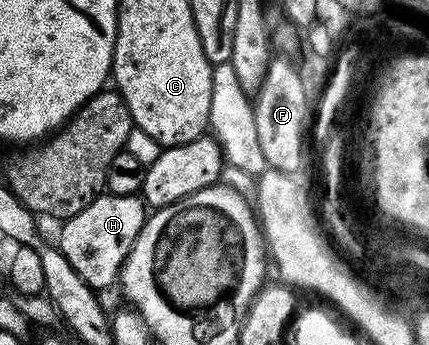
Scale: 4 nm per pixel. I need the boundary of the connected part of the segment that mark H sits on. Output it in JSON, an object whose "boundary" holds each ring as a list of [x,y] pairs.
{"boundary":[[[103,192],[60,225],[57,247],[82,281],[95,284],[106,270],[118,275],[146,219],[147,205],[140,195]]]}

